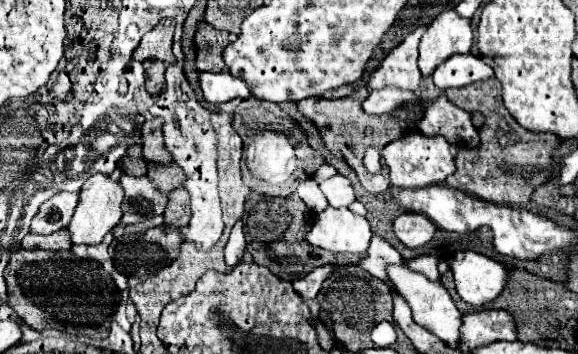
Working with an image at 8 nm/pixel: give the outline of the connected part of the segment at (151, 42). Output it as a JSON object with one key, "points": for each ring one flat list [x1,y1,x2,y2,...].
{"points":[[162,18,138,44,132,58,136,62,160,60,166,64,176,62,172,56,172,36,174,36,174,20]]}

